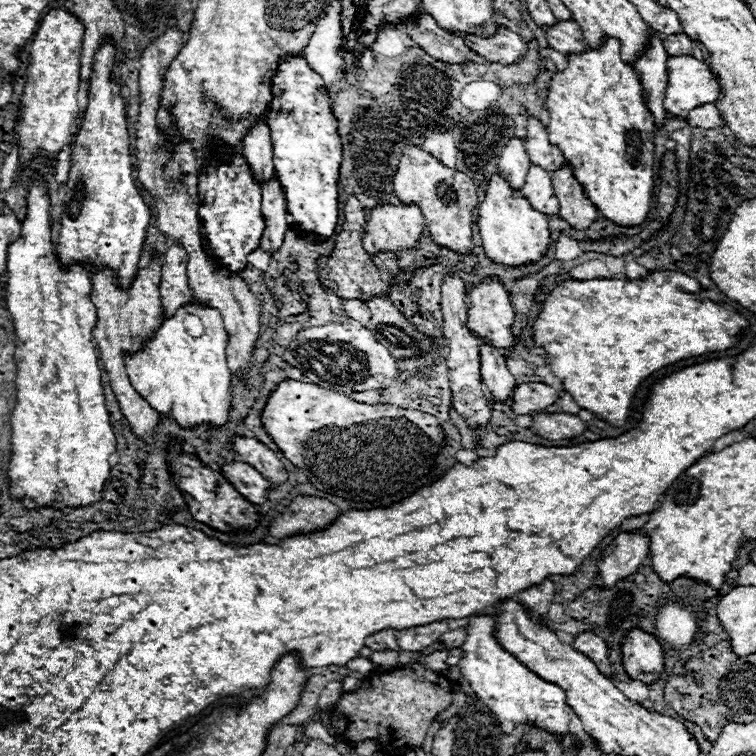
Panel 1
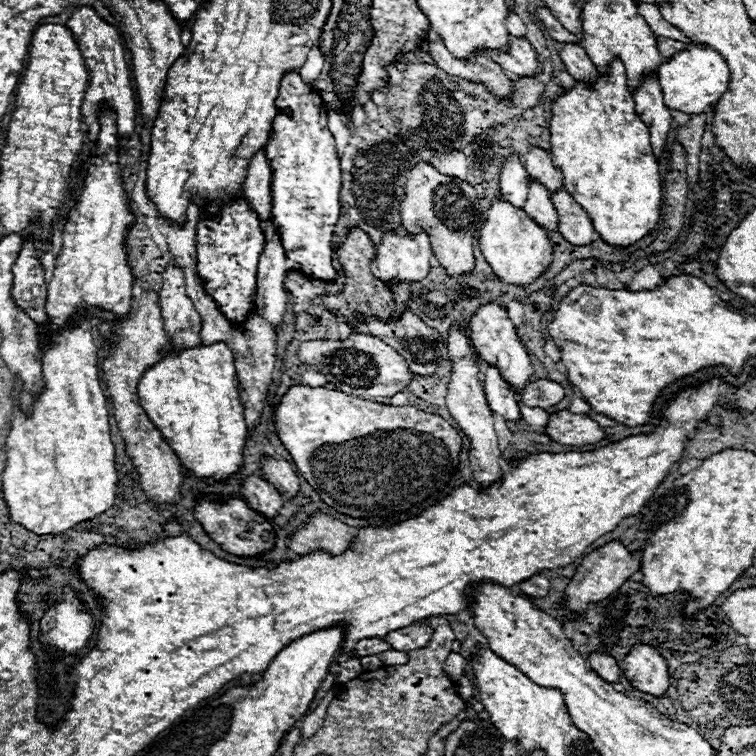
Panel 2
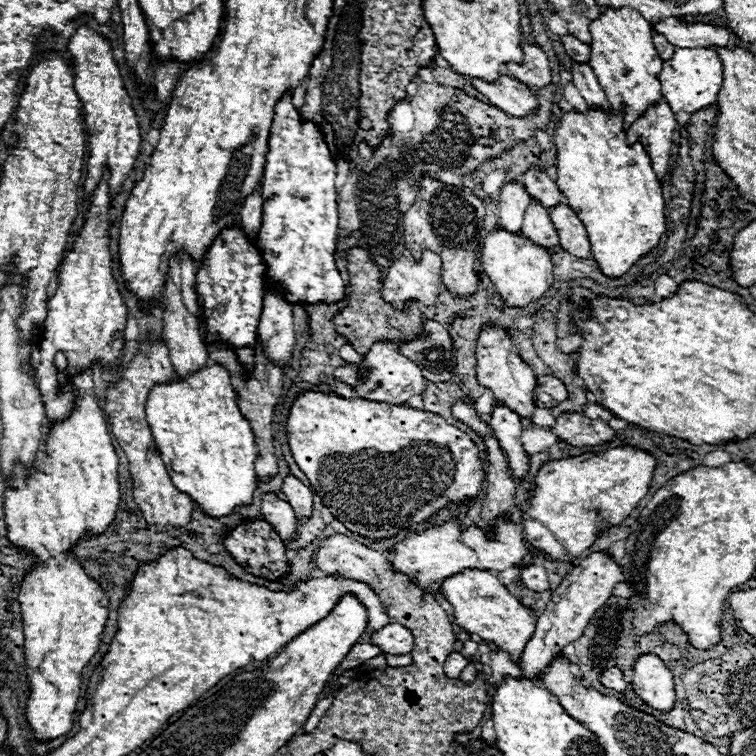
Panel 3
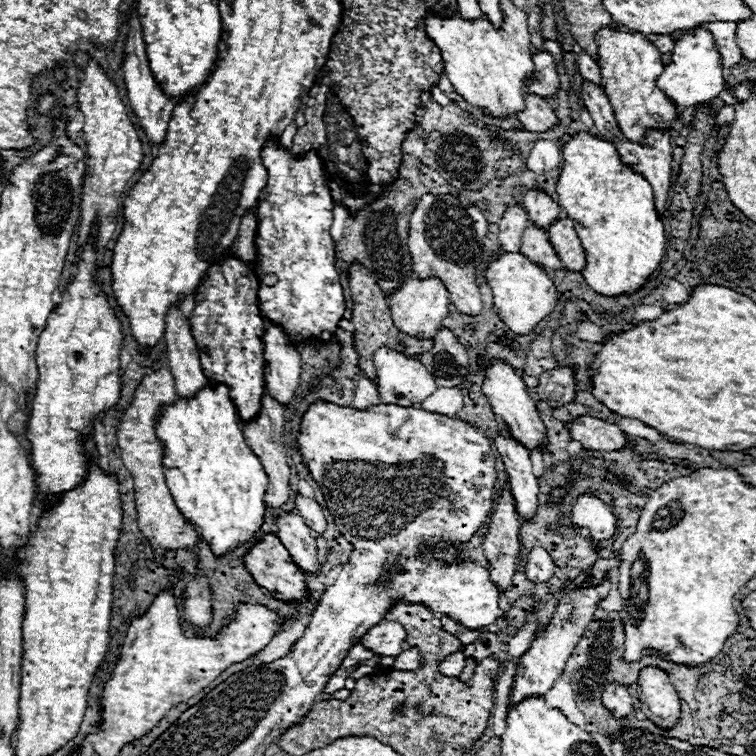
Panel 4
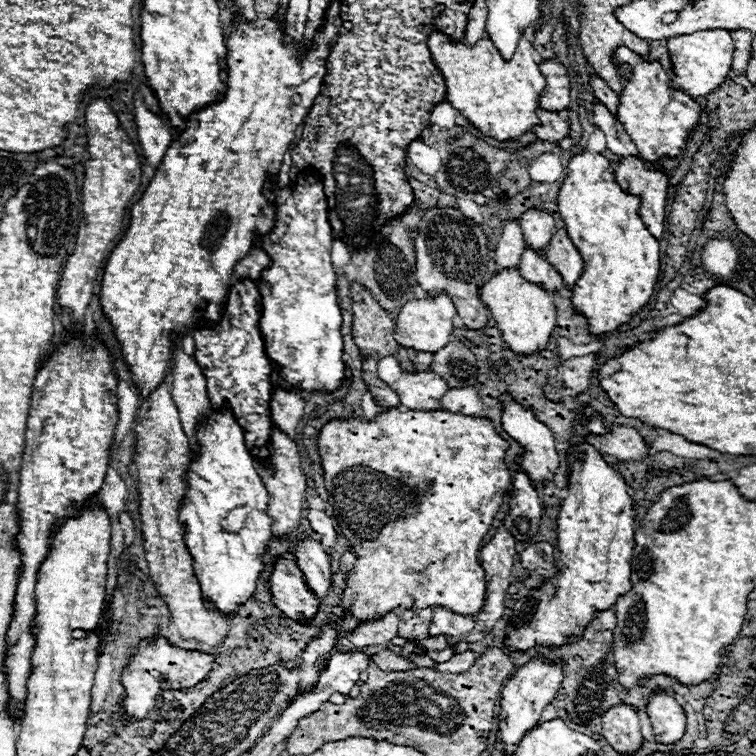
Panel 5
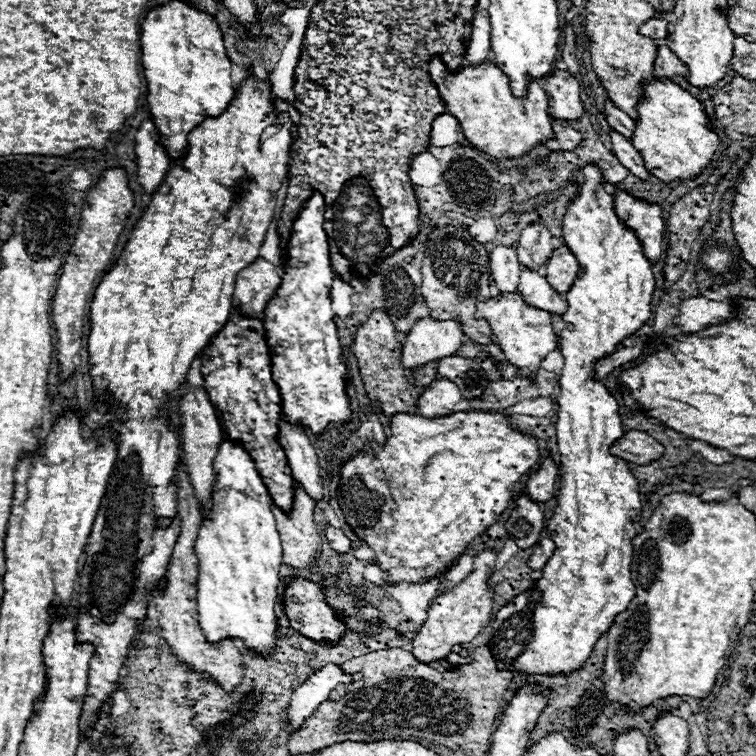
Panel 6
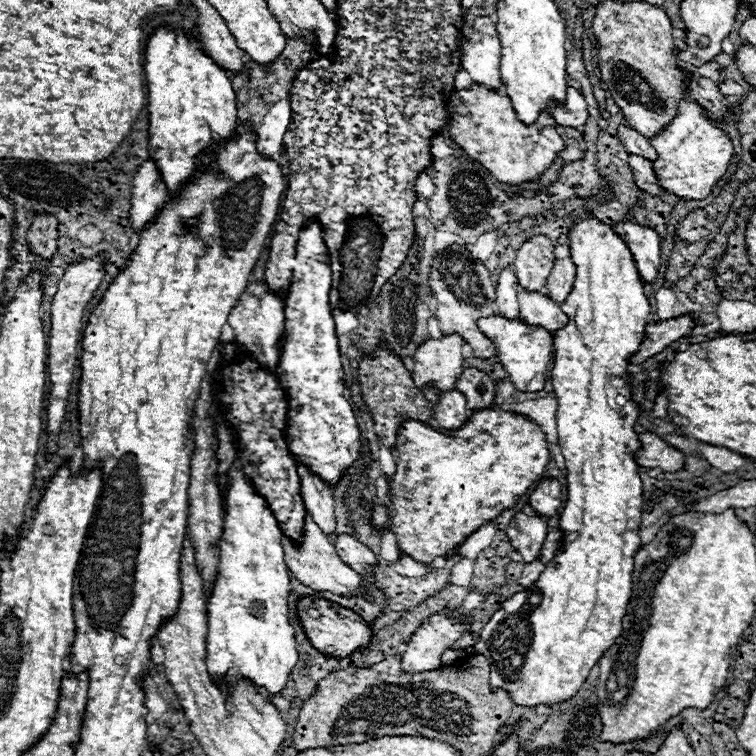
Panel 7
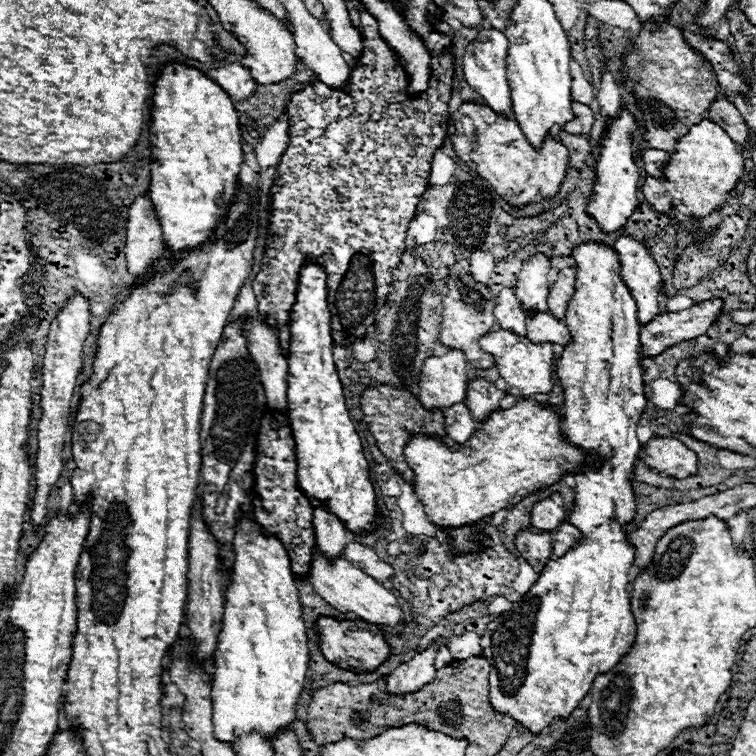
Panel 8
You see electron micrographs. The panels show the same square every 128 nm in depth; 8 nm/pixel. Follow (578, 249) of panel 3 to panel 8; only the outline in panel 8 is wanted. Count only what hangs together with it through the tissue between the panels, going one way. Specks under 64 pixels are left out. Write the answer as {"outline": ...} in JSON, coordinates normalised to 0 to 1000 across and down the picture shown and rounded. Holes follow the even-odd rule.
{"outline":[[[746,354],[738,360],[735,370],[730,373],[728,389],[725,389],[725,410],[728,415],[735,415],[735,421],[746,423],[751,399],[759,389],[759,376],[762,376],[762,360],[759,354]]]}

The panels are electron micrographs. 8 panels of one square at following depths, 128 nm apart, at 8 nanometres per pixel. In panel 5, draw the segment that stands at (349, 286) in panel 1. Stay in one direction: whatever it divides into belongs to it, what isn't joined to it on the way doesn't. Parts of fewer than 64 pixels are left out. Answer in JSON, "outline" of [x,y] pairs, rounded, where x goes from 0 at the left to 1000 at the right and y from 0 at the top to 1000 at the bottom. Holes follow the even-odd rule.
{"outline":[[[466,376],[463,381],[463,392],[468,397],[466,402],[466,418],[468,418],[468,426],[466,426],[466,444],[468,444],[468,455],[476,460],[476,468],[479,468],[479,500],[481,505],[487,508],[487,519],[497,526],[497,532],[508,540],[526,540],[529,537],[529,526],[524,519],[519,519],[513,513],[511,505],[503,503],[500,497],[500,489],[497,489],[497,481],[503,474],[508,471],[521,471],[532,484],[534,489],[548,489],[548,492],[563,492],[569,489],[569,481],[571,481],[571,468],[569,466],[548,466],[548,463],[534,463],[521,447],[521,423],[516,421],[516,415],[511,410],[503,407],[503,402],[492,394],[492,389],[476,378],[476,376]]]}

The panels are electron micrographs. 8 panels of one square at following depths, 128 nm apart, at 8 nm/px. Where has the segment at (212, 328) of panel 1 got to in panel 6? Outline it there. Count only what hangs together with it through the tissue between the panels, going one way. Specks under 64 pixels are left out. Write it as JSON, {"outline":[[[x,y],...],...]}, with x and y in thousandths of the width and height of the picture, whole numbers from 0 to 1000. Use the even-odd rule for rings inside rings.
{"outline":[[[296,582],[296,585],[291,587],[291,601],[286,601],[283,622],[286,622],[286,643],[283,643],[286,648],[283,648],[283,675],[280,675],[280,685],[267,690],[267,696],[265,696],[265,701],[262,701],[262,712],[259,712],[259,717],[257,717],[257,730],[259,730],[259,735],[262,735],[262,754],[265,754],[265,762],[262,762],[262,812],[265,812],[265,831],[267,831],[272,847],[275,847],[278,852],[294,849],[294,847],[299,847],[299,844],[315,844],[315,847],[320,847],[320,852],[323,852],[325,857],[333,857],[339,865],[349,865],[349,868],[352,868],[352,865],[357,865],[357,860],[365,854],[365,847],[368,847],[368,841],[370,841],[370,839],[368,839],[368,836],[370,836],[370,831],[368,831],[368,817],[365,817],[365,812],[362,812],[362,799],[365,799],[365,794],[368,794],[368,788],[370,788],[370,786],[368,786],[368,775],[370,775],[370,762],[368,762],[368,757],[370,757],[370,746],[373,746],[373,720],[370,720],[368,701],[365,701],[365,688],[362,688],[362,680],[360,680],[360,672],[357,672],[360,659],[357,659],[357,653],[354,653],[354,648],[352,648],[352,643],[349,643],[344,627],[339,624],[339,619],[336,619],[336,614],[333,614],[331,603],[328,603],[317,590],[312,590],[310,585]]]}

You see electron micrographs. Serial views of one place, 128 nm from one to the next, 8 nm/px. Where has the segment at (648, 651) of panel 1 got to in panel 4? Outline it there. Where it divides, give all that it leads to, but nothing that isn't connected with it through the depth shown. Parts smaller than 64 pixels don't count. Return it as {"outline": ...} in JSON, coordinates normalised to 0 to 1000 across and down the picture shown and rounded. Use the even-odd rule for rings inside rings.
{"outline":[[[852,884],[847,886],[844,899],[844,923],[849,931],[847,939],[870,960],[889,963],[899,952],[899,923],[892,907],[884,902],[884,892],[873,884]],[[817,905],[802,907],[796,915],[796,931],[799,931],[799,937],[807,939],[807,944],[815,952],[825,952],[831,947],[839,947],[836,921],[831,918],[831,913],[825,907],[817,907]]]}

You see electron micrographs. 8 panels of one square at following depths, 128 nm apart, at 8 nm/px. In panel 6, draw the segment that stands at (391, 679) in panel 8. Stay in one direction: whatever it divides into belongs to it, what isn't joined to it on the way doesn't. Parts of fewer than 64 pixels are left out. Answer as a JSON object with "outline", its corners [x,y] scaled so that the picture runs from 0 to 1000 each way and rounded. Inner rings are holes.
{"outline":[[[643,728],[643,730],[632,733],[627,738],[627,757],[614,770],[608,770],[606,775],[601,775],[598,780],[593,780],[590,786],[579,788],[571,796],[561,825],[556,828],[553,839],[545,847],[545,854],[548,854],[545,868],[553,876],[569,878],[569,876],[577,876],[577,873],[587,873],[590,865],[598,860],[598,854],[624,849],[627,841],[643,825],[648,825],[648,817],[651,817],[651,810],[653,810],[651,807],[651,786],[653,783],[643,775],[643,767],[651,759],[653,743],[656,743],[656,733],[651,728]]]}

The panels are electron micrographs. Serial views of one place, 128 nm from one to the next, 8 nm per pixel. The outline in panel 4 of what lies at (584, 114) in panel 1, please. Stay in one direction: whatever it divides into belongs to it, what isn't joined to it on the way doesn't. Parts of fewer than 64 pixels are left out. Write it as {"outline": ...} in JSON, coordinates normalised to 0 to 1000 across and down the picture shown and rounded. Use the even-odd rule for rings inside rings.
{"outline":[[[767,175],[757,180],[757,185],[743,196],[743,204],[746,204],[746,217],[743,217],[743,230],[738,235],[735,257],[741,272],[757,288],[759,304],[775,333],[775,352],[770,357],[772,373],[783,384],[799,392],[839,389],[854,376],[854,370],[870,354],[878,339],[878,323],[881,323],[878,296],[876,291],[870,291],[865,278],[862,246],[847,230],[839,230],[831,220],[825,220],[817,209],[812,190],[802,188],[794,180],[783,183],[778,175]]]}

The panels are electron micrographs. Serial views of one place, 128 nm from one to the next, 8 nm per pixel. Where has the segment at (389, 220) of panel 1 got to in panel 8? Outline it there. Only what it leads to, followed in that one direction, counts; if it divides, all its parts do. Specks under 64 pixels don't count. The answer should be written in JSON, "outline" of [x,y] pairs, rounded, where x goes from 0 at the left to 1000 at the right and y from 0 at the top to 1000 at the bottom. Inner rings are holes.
{"outline":[[[593,463],[587,471],[569,471],[561,479],[553,516],[556,532],[571,542],[587,542],[606,532],[616,532],[619,479],[608,463]]]}

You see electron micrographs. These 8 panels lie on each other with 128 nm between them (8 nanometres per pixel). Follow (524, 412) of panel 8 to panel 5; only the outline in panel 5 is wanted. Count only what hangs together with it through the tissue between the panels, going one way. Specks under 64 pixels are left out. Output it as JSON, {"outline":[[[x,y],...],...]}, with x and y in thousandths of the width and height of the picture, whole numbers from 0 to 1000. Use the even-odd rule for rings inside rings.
{"outline":[[[519,540],[519,542],[505,545],[495,558],[476,558],[468,553],[466,556],[439,556],[437,561],[431,561],[426,566],[423,579],[421,579],[421,595],[423,595],[423,606],[426,606],[426,616],[429,616],[434,664],[447,677],[444,680],[447,701],[463,714],[468,730],[476,735],[471,751],[460,762],[460,780],[452,788],[452,802],[460,807],[460,815],[452,823],[455,836],[468,833],[474,828],[474,823],[500,817],[521,804],[542,807],[542,804],[590,802],[614,815],[627,815],[638,804],[643,770],[640,770],[640,754],[632,743],[632,728],[635,728],[638,712],[651,698],[653,683],[661,675],[661,667],[667,661],[667,651],[672,651],[672,646],[677,640],[677,624],[669,616],[669,595],[672,593],[675,593],[675,587],[653,569],[653,563],[646,553],[630,553],[630,550],[616,550],[616,548],[590,545],[590,542],[529,545],[529,542]]]}

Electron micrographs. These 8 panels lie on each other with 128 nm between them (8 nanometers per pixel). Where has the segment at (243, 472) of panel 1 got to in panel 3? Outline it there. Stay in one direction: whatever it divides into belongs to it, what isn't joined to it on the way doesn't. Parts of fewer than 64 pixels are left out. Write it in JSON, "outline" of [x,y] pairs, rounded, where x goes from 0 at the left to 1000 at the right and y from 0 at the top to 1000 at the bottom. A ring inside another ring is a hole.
{"outline":[[[352,653],[347,659],[347,683],[352,690],[360,693],[360,698],[368,704],[368,709],[378,717],[389,712],[392,696],[394,696],[394,683],[386,675],[386,669],[362,653]]]}

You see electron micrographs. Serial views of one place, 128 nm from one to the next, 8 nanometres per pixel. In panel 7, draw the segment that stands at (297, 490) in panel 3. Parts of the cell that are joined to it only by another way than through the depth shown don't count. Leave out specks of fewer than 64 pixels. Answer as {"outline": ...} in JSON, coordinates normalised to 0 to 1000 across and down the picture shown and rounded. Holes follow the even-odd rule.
{"outline":[[[450,706],[444,712],[444,730],[450,733],[450,738],[455,743],[460,743],[463,749],[468,746],[487,746],[487,749],[500,749],[500,741],[495,735],[495,730],[489,725],[484,725],[479,717],[468,714],[460,706]]]}

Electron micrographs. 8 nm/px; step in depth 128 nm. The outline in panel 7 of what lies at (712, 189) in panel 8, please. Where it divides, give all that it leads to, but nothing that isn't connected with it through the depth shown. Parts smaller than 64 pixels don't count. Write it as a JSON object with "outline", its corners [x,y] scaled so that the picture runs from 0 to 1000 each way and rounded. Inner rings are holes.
{"outline":[[[907,132],[897,138],[897,153],[889,159],[889,164],[868,183],[860,183],[860,190],[870,201],[870,212],[865,214],[868,228],[857,212],[839,204],[833,204],[831,217],[839,228],[841,246],[862,259],[876,259],[878,254],[885,254],[905,265],[931,265],[942,254],[947,241],[960,230],[963,217],[971,206],[971,193],[958,172],[950,169],[950,164],[937,156],[923,138]]]}

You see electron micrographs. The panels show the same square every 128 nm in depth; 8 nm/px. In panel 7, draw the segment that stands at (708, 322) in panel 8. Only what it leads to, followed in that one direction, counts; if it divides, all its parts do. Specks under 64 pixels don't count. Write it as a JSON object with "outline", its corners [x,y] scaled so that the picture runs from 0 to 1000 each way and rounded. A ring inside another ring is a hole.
{"outline":[[[910,415],[878,426],[860,426],[852,437],[852,450],[847,455],[847,463],[833,474],[836,481],[849,481],[852,476],[873,468],[884,455],[894,452],[902,444],[910,444],[915,434],[918,434],[918,421]]]}

